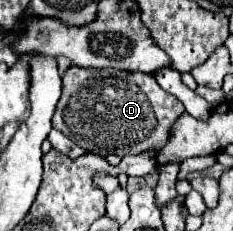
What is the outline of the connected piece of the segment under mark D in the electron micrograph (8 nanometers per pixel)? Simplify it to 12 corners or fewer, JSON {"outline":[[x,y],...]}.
{"outline":[[62,75],[52,125],[86,153],[158,153],[184,113],[152,75]]}

